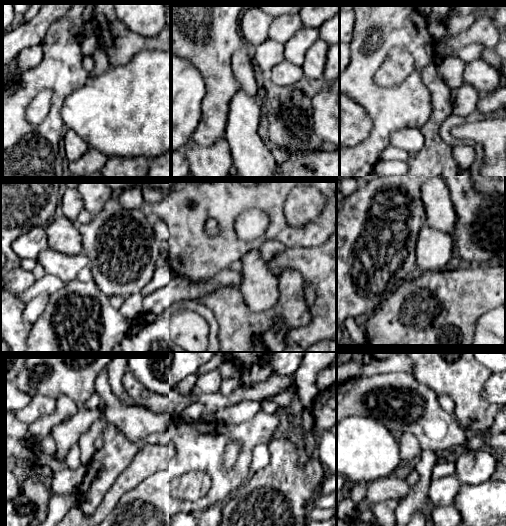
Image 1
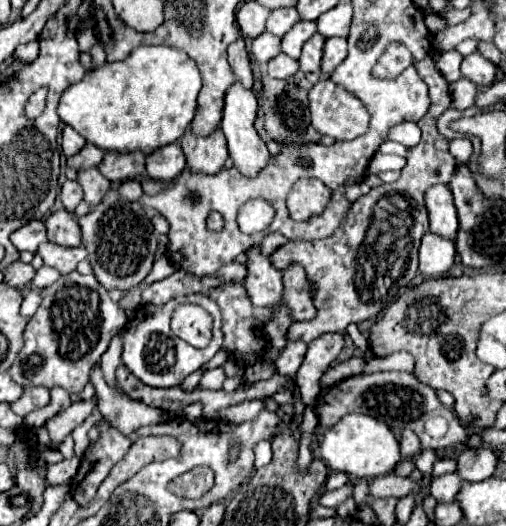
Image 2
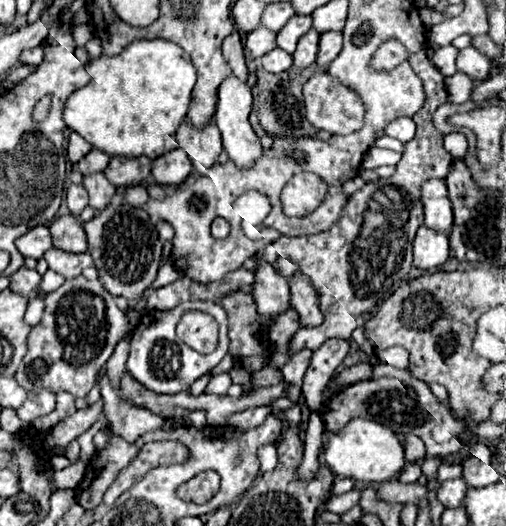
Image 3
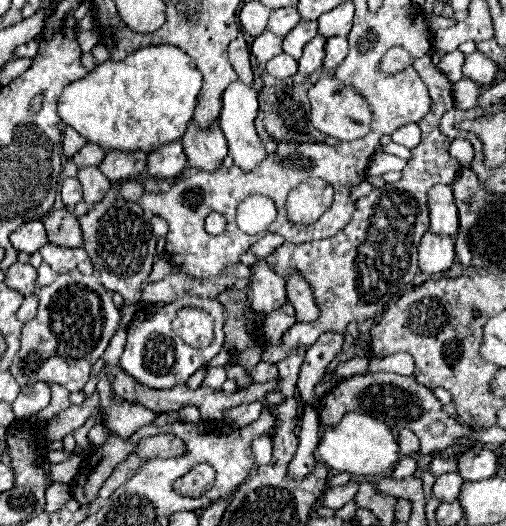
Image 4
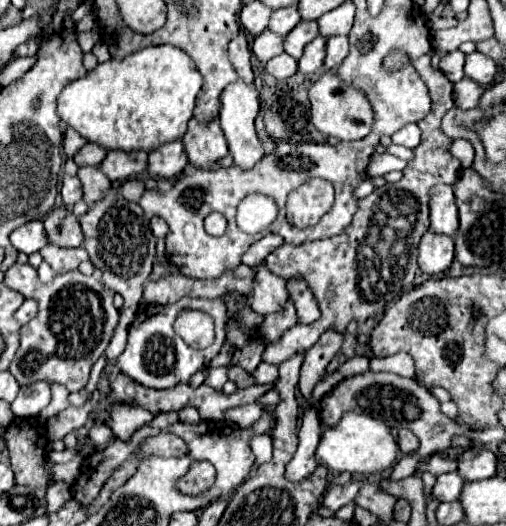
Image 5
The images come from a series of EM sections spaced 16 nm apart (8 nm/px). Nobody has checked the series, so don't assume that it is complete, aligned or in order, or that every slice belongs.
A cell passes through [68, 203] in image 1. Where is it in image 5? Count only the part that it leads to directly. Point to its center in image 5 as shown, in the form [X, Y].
[72, 189]

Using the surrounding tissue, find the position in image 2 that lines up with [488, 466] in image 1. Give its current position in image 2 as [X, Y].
[489, 463]

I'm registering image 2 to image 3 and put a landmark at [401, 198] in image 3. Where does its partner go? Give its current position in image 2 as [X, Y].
[406, 204]

